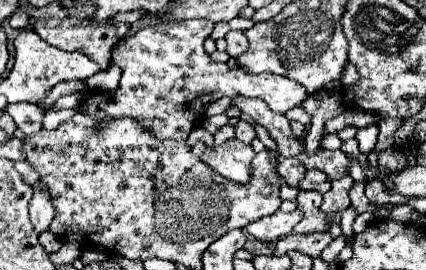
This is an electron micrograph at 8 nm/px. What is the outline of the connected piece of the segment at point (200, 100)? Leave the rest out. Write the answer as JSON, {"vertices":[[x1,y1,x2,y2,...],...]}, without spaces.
{"vertices":[[204,19,178,25,146,25,138,33,120,39,112,47,112,63,122,69,118,91,114,95,88,97,80,105,82,113,94,119,126,115,146,125,162,139,186,139,192,127,202,121,204,105,220,97,260,97,270,109,276,109,276,113,286,113,306,99,306,89,288,77,274,73,250,75,244,69,230,69,226,63,214,63,202,49,212,27,214,25]]}

